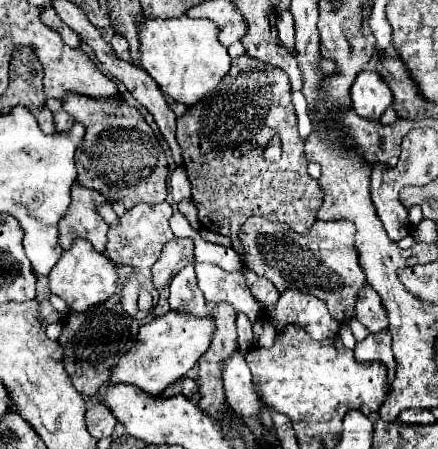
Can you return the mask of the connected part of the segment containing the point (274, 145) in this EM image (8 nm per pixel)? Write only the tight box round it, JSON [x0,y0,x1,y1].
[265,137,281,163]

